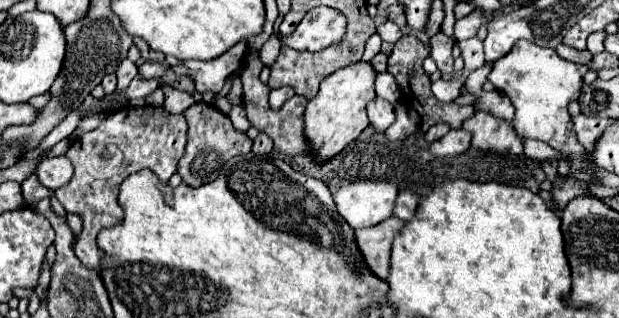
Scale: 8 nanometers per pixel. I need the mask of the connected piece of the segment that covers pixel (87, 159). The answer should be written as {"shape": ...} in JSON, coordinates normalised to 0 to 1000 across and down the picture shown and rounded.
{"shape":[[[200,336],[168,374],[152,412],[136,418],[123,437],[107,494],[120,519],[120,557],[107,588],[87,601],[94,632],[110,670],[132,689],[136,720],[123,764],[120,792],[142,846],[162,858],[168,789],[158,777],[158,733],[168,714],[184,714],[197,695],[200,657],[191,638],[191,594],[197,569],[226,531],[242,531],[262,575],[284,544],[284,519],[297,487],[304,393],[294,362],[281,362],[265,336]]]}

